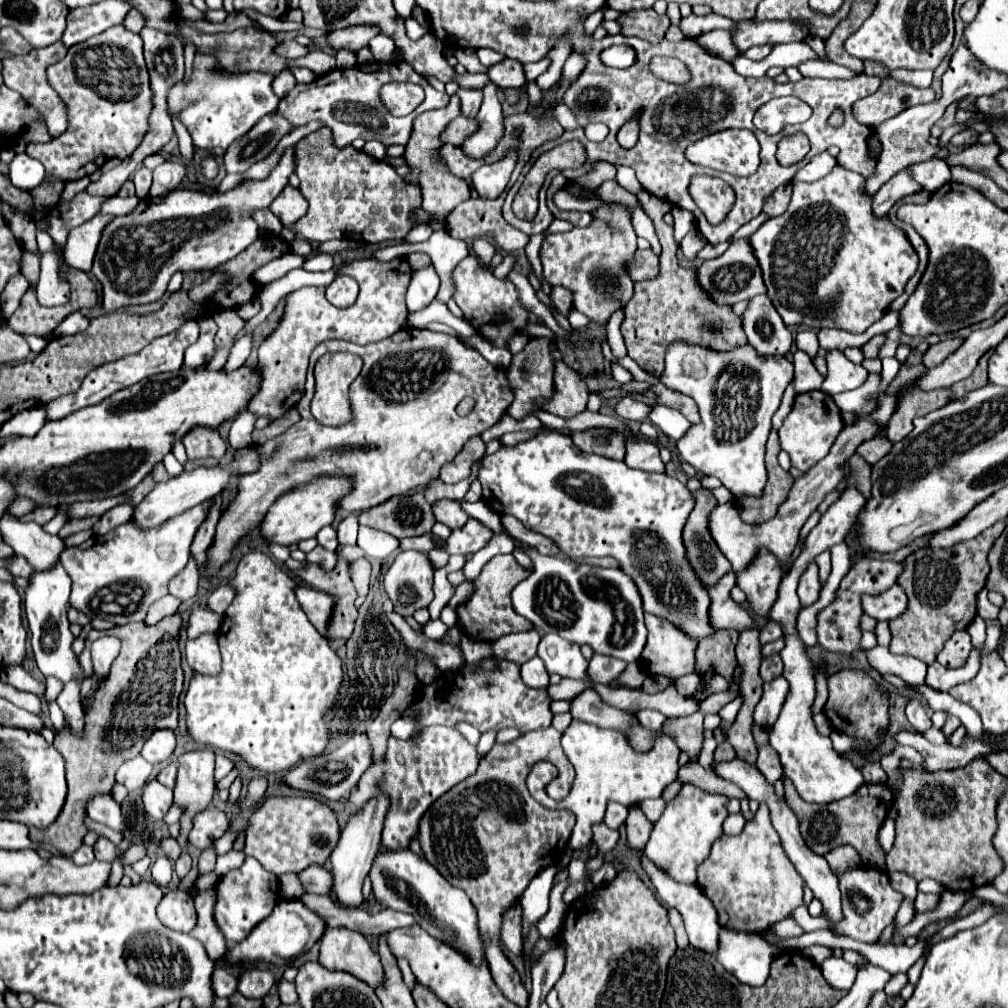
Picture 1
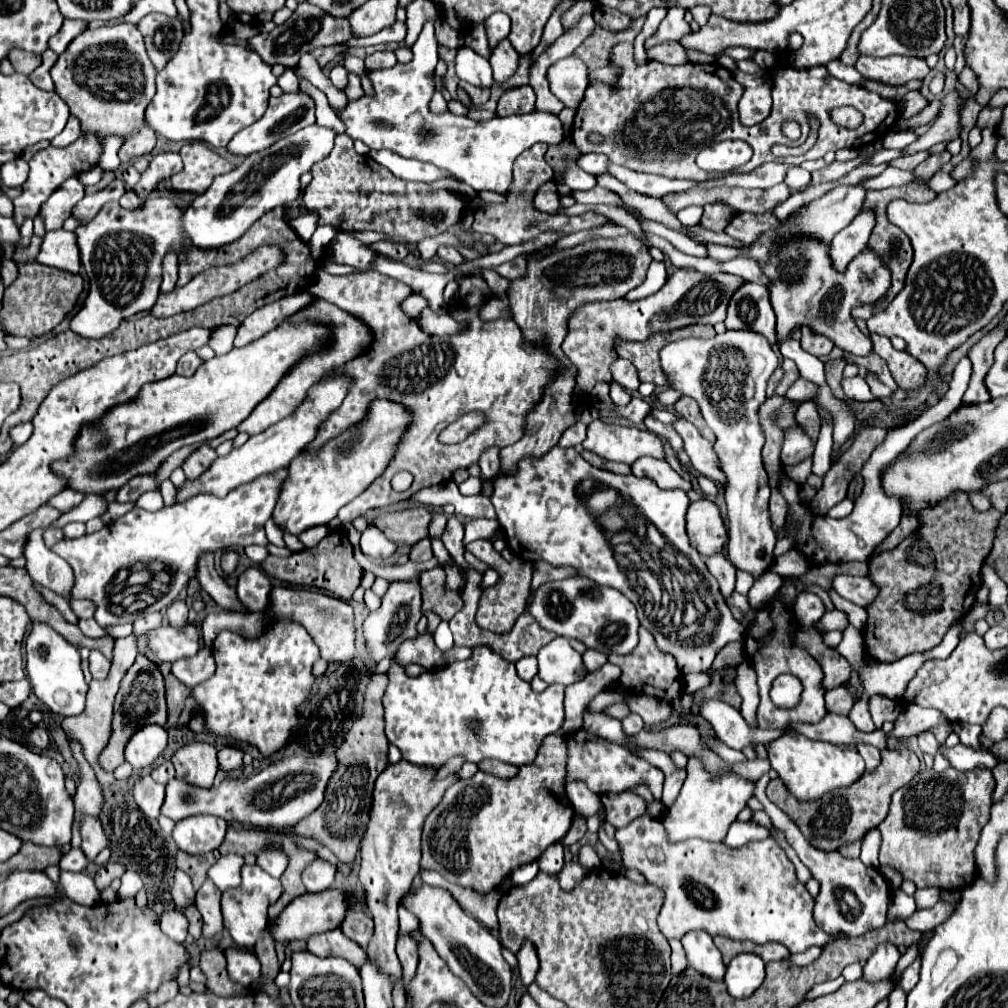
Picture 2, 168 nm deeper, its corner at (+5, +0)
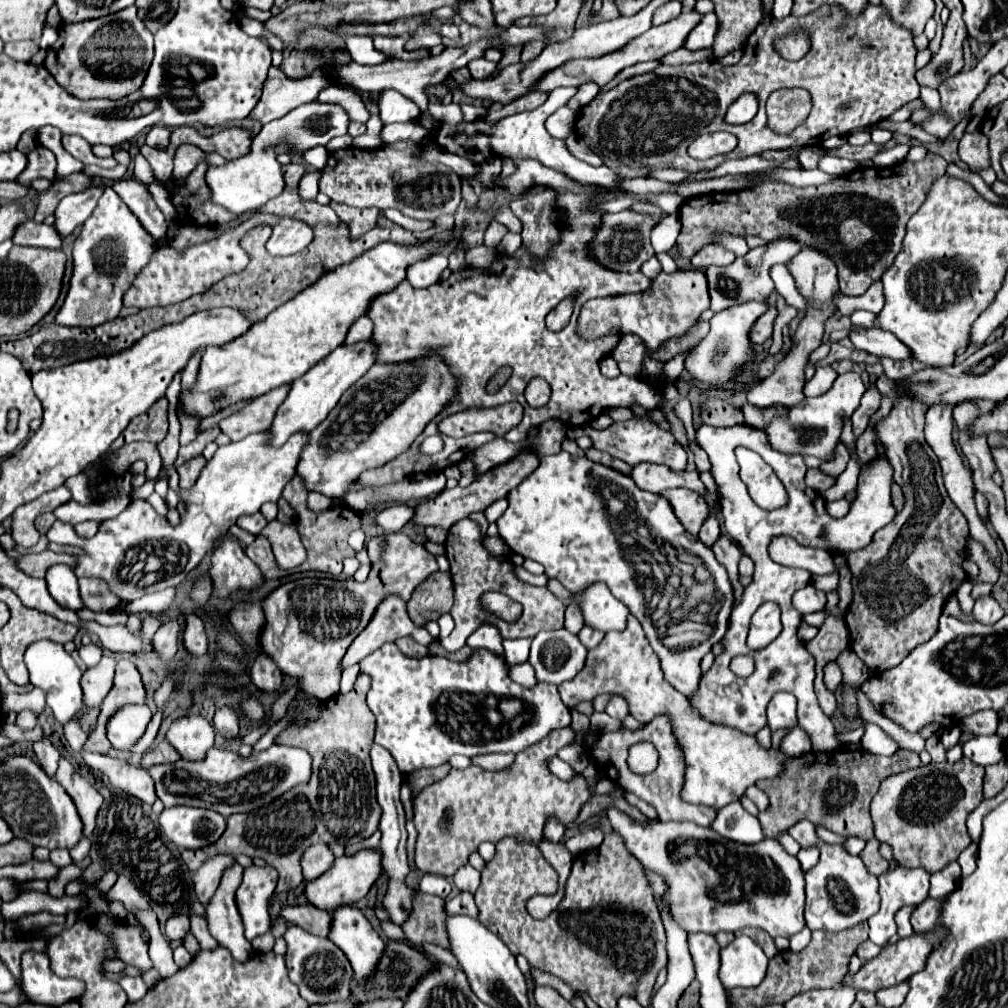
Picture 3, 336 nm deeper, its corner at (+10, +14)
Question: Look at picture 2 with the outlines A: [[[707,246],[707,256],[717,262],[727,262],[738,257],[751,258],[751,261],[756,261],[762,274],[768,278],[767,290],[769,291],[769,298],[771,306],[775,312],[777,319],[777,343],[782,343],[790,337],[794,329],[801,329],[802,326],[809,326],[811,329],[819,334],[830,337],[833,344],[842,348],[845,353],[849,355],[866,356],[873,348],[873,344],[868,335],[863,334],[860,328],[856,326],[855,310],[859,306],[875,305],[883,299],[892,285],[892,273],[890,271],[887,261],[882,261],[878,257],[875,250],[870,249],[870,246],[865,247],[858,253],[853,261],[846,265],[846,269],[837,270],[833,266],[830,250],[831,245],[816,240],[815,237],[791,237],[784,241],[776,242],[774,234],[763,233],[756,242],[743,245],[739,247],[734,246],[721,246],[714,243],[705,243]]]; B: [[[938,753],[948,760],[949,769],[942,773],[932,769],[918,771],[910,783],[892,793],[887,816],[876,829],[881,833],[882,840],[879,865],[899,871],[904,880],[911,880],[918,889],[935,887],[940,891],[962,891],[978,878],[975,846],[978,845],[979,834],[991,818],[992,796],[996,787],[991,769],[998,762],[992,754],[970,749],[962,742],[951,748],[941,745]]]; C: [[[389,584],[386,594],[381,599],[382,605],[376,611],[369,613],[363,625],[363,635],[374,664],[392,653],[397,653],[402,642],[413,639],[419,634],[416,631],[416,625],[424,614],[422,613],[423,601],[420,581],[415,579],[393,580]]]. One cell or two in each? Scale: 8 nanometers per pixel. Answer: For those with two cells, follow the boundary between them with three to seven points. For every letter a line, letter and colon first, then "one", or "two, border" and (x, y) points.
A: one
B: two, border (950, 767), (964, 770), (983, 765), (990, 769)
C: one

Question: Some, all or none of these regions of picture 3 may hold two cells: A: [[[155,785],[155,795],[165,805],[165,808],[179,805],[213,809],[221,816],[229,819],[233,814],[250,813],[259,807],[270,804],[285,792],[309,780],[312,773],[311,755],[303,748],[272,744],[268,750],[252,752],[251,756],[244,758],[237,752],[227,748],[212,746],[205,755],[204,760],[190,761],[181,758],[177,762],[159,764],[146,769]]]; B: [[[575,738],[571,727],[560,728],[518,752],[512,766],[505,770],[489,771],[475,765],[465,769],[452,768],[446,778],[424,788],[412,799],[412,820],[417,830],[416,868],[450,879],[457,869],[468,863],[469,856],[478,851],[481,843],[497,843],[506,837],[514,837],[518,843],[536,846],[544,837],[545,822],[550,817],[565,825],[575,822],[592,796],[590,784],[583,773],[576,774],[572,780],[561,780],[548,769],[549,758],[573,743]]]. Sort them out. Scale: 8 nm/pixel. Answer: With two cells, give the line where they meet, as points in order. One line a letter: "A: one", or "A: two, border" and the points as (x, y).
A: one
B: one

